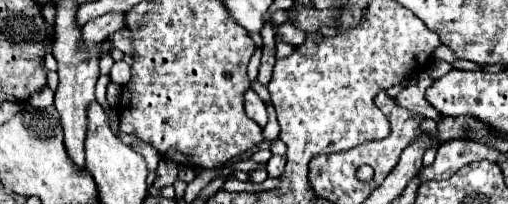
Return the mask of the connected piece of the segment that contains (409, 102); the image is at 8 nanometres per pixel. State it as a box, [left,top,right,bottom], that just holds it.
[394,72,440,122]

